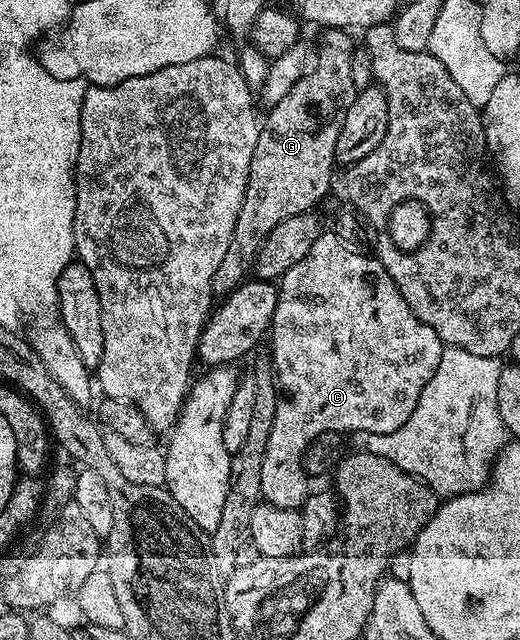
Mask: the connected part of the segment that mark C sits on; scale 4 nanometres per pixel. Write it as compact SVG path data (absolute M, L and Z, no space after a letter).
M323 231L316 239L316 243L312 243L312 251L308 251L308 255L304 255L304 259L300 259L300 263L296 263L296 267L289 269L277 282L278 302L276 311L272 315L268 345L270 341L270 351L274 355L272 356L272 368L276 374L276 384L281 397L276 407L276 419L272 419L272 431L268 431L268 447L264 451L264 464L260 467L260 487L262 488L262 501L265 504L275 505L281 509L301 510L312 489L303 464L303 454L309 447L310 441L334 429L339 431L364 429L363 431L369 434L394 432L397 428L404 427L404 423L408 422L409 417L416 410L422 388L428 383L428 379L432 379L436 367L440 367L444 346L436 335L436 331L432 331L432 327L424 324L408 307L404 295L400 295L396 283L390 278L388 271L377 256L365 257L364 254L365 252L357 249L349 249L332 231Z

